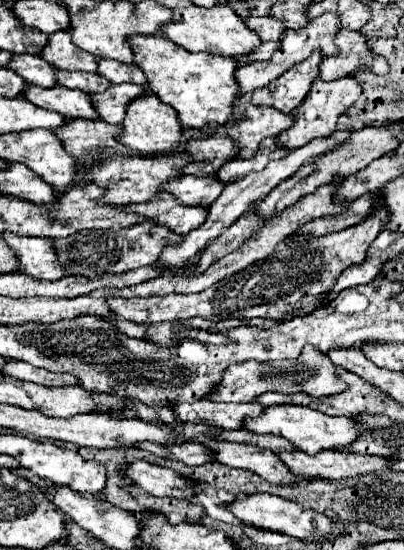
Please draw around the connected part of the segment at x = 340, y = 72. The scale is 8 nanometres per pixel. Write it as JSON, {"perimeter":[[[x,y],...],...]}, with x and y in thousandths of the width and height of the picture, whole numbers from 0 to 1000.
{"perimeter":[[[839,56],[829,64],[829,82],[839,85],[839,100],[829,104],[800,104],[790,118],[790,144],[800,147],[829,147],[839,140],[864,136],[889,118],[908,118],[923,125],[923,133],[958,133],[953,107],[938,107],[933,100],[913,100],[913,78],[899,71],[889,56]]]}

